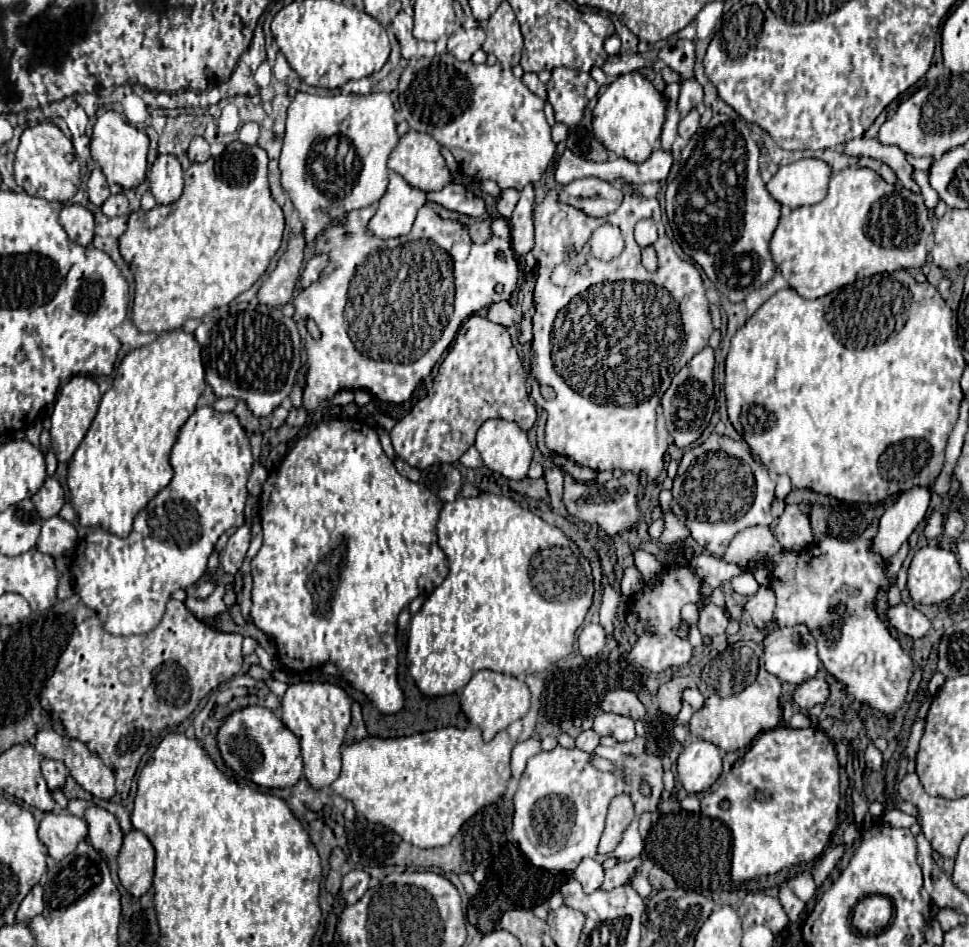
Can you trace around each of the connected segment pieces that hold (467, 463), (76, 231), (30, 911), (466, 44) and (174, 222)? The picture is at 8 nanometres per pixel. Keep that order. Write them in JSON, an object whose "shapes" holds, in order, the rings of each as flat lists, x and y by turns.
{"shapes":[[[469,448,461,458,459,462,465,466,465,468,481,468,483,466,483,460,479,456,479,452,475,448]],[[67,204,63,206,61,214,59,214,61,226,65,228,67,236,81,246,89,246,93,242,93,230,95,230,95,222,93,222,93,214,81,206,81,204]],[[37,884,31,888,31,892,25,896,25,900,21,902,19,910,17,910,17,920,31,920,37,914,43,912,43,888]],[[477,26,473,30,459,30,459,32,451,34,449,42,447,42,447,50,457,60,465,62,465,60,471,60,471,56,481,48,483,42,485,42,485,30,481,26]],[[233,142,225,148,225,152,221,156,209,158,203,164,191,164,185,170,185,190,183,196,169,204,169,206,155,206,153,210,137,210,129,216,127,220,127,230,119,236,119,252,123,256,123,260,129,264,133,276,135,276,135,300,133,300,133,308,131,308,131,318,133,324,137,326,139,332,163,332,163,330,173,330,183,326,187,320,191,318,201,318,205,314,209,314,211,310,229,304,233,298,237,298,241,292,249,290,257,278,267,270,271,256,279,250,281,246,281,236,283,236,283,228,285,228,285,220,283,220,283,212,281,208,275,204,275,200,271,198,269,192,269,184,267,184,267,154,265,150,261,150,259,146,247,146,241,142]]]}

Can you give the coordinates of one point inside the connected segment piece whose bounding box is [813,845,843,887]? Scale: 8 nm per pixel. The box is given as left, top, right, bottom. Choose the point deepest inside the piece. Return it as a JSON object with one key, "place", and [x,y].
{"place":[829,860]}

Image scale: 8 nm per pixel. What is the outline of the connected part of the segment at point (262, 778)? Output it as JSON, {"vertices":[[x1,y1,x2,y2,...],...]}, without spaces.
{"vertices":[[249,706,245,710,239,710,237,714,231,714,223,722,217,740,225,764,233,768,239,776,255,782,257,786,287,788,295,786,303,776,299,738,271,710]]}

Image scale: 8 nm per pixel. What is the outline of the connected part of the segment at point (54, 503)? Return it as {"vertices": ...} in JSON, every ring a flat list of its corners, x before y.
{"vertices":[[47,478,45,484,41,486,41,490,37,494,33,494,31,502,35,504,35,508,43,520,57,516,59,510,63,508,63,502,65,502,65,492,63,492,59,480]]}

